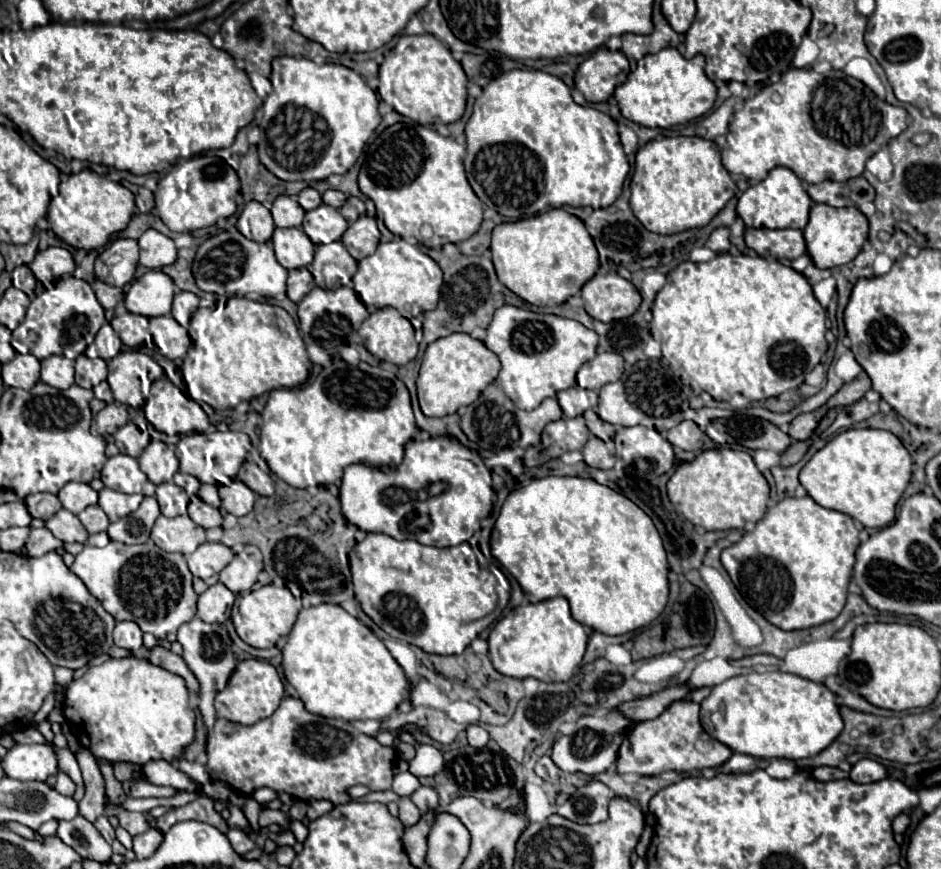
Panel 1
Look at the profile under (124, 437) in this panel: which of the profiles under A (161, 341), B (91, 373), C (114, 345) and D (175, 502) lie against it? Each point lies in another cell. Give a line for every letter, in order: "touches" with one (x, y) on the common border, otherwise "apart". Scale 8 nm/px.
A: apart
B: apart
C: apart
D: apart

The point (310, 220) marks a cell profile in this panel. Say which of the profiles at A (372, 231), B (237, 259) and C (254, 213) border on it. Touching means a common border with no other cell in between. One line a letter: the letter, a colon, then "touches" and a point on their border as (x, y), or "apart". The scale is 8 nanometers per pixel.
A: touches (344, 231)
B: apart
C: apart

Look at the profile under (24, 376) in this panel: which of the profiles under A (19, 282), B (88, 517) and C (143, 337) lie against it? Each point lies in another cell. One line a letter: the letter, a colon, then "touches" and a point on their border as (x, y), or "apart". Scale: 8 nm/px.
A: apart
B: apart
C: apart

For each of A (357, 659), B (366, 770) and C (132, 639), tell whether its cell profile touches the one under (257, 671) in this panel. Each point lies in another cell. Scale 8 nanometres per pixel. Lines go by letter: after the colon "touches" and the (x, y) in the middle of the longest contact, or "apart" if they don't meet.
A: touches (282, 677)
B: touches (252, 723)
C: apart

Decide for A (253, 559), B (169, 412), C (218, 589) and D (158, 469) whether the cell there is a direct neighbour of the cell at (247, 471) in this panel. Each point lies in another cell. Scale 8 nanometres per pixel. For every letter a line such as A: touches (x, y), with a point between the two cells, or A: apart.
A: apart
B: apart
C: apart
D: apart

